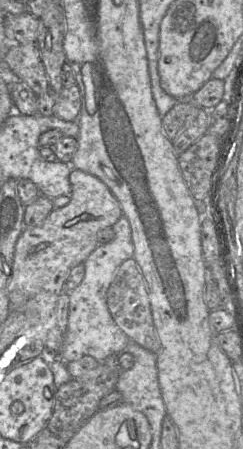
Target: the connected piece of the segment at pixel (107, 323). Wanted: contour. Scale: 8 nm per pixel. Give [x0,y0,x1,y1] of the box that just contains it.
[48,215,134,387]

